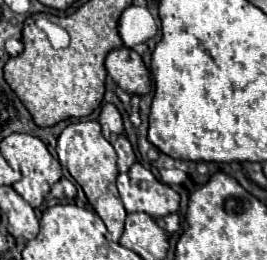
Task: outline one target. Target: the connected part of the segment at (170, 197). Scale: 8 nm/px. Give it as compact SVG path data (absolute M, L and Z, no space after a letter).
M134 163L128 173L118 175L118 191L128 213L142 211L158 219L178 211L178 193L170 185L158 181L140 163Z

